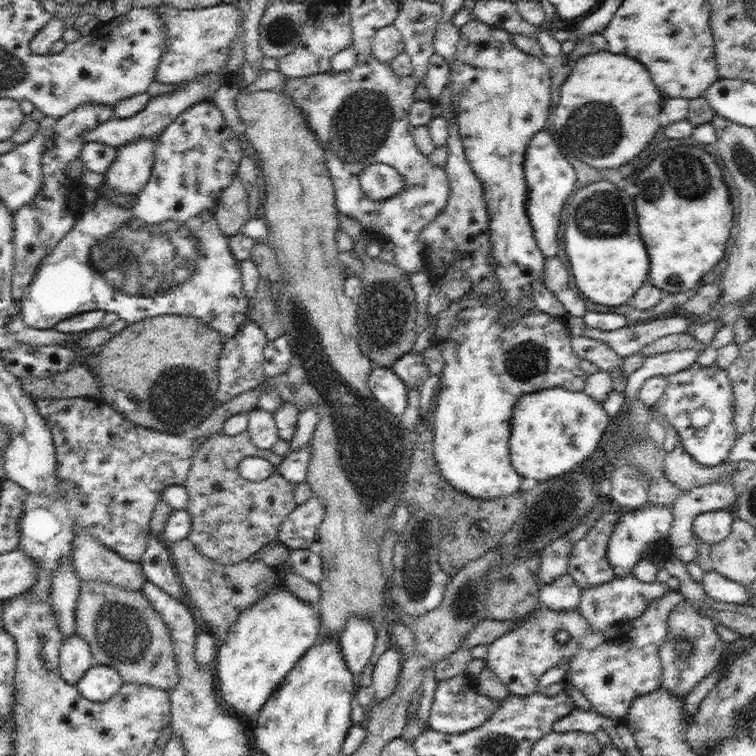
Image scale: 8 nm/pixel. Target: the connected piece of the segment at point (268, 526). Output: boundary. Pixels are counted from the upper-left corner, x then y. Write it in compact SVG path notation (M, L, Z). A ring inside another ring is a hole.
M247 431L234 437L221 432L197 444L195 453L191 458L188 477L183 483L184 488L188 491L186 511L190 513L190 519L192 519L192 529L187 539L196 545L205 557L222 565L230 565L246 560L253 554L257 554L263 546L278 540L282 522L297 507L294 499L294 488L297 484L290 483L278 472L278 468L283 461L284 457L276 455L271 449L262 450L257 448ZM247 456L259 456L268 460L275 467L275 472L261 482L251 482L243 478L237 469L240 462Z

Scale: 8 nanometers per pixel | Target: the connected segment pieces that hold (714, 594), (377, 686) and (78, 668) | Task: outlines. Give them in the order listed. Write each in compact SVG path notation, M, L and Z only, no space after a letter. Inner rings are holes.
M714 570L704 573L701 584L704 585L707 596L717 601L746 606L751 604L753 597L748 592L748 585L738 584Z
M393 645L380 656L373 670L371 688L374 694L374 702L384 701L396 687L403 665L403 654Z
M77 634L63 638L59 650L59 669L66 682L77 685L93 664L96 660L86 640Z

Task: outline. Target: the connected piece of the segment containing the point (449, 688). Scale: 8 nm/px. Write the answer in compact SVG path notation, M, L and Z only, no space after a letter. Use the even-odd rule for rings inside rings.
M465 675L438 681L430 708L430 728L436 732L460 734L482 726L498 710L500 701L488 695L482 695L477 691L476 685L475 679Z

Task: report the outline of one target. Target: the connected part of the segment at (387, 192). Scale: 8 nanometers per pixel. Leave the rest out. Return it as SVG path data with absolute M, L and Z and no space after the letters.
M374 163L362 170L359 182L362 192L374 201L396 196L406 185L402 174L384 163Z

